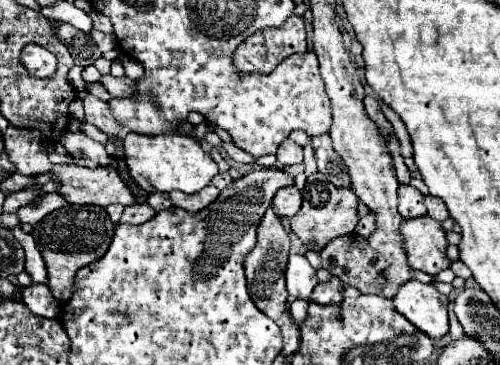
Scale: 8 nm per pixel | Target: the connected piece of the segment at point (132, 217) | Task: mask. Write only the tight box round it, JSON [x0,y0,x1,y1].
[120,204,156,224]

